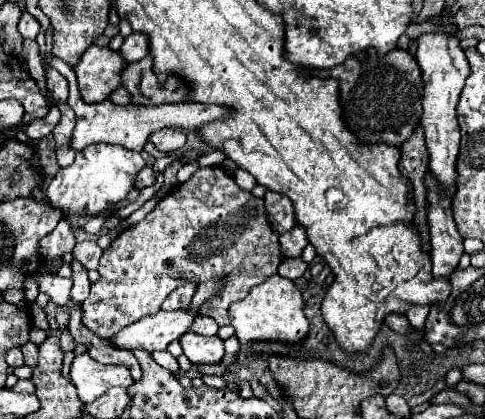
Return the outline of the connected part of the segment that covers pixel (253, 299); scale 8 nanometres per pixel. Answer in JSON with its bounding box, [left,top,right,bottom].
[230,274,310,344]

